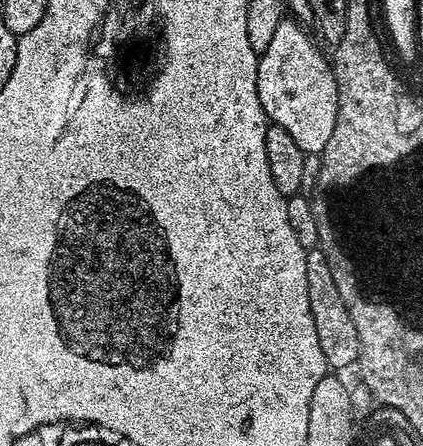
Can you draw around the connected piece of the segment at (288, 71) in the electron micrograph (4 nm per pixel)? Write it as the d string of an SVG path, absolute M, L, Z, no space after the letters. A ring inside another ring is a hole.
M283 18L271 37L267 50L257 58L257 103L269 124L278 124L291 134L295 146L305 153L322 153L337 125L339 90L333 66L328 55L321 53L322 45L304 32L302 25L292 18Z

